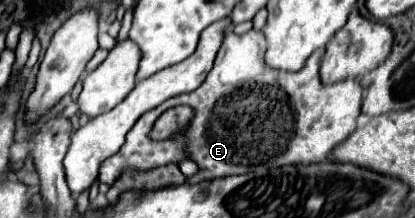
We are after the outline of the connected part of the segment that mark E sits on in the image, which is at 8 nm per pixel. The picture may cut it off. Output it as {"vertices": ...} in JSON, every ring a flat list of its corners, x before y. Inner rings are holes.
{"vertices":[[228,27,214,59,214,67,206,75,204,83,192,93,176,95,152,111,146,111,128,131,122,149,102,161,98,179,112,185,112,181,124,169,152,169,168,163,180,165,180,161,186,157,192,157,192,161,198,165,198,173,190,177,190,183,248,173,256,165,280,167,288,163,314,163,328,159,334,147,346,141,356,129,362,105,358,79,322,85,318,77,320,59,324,53,322,49,316,51,316,55,312,55,298,73,272,71,264,63,264,53,266,39,262,31,252,29,244,35,234,35,234,31],[176,105,188,105,194,109,194,117,186,129,194,131,192,151,184,151,180,147,180,137,170,137,166,141,148,139,156,117]]}

